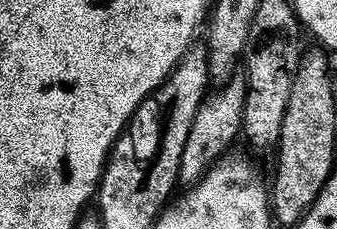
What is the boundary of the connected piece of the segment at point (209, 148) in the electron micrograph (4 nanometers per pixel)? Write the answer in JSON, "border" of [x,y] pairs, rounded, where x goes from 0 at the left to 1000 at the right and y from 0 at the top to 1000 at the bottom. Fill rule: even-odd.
{"border":[[[685,336],[656,367],[647,402],[620,410],[591,459],[570,563],[546,629],[537,672],[528,795],[540,808],[573,808],[596,790],[599,769],[662,690],[659,672],[694,624],[694,603],[718,590],[718,515],[730,437],[730,354],[718,336]]]}

